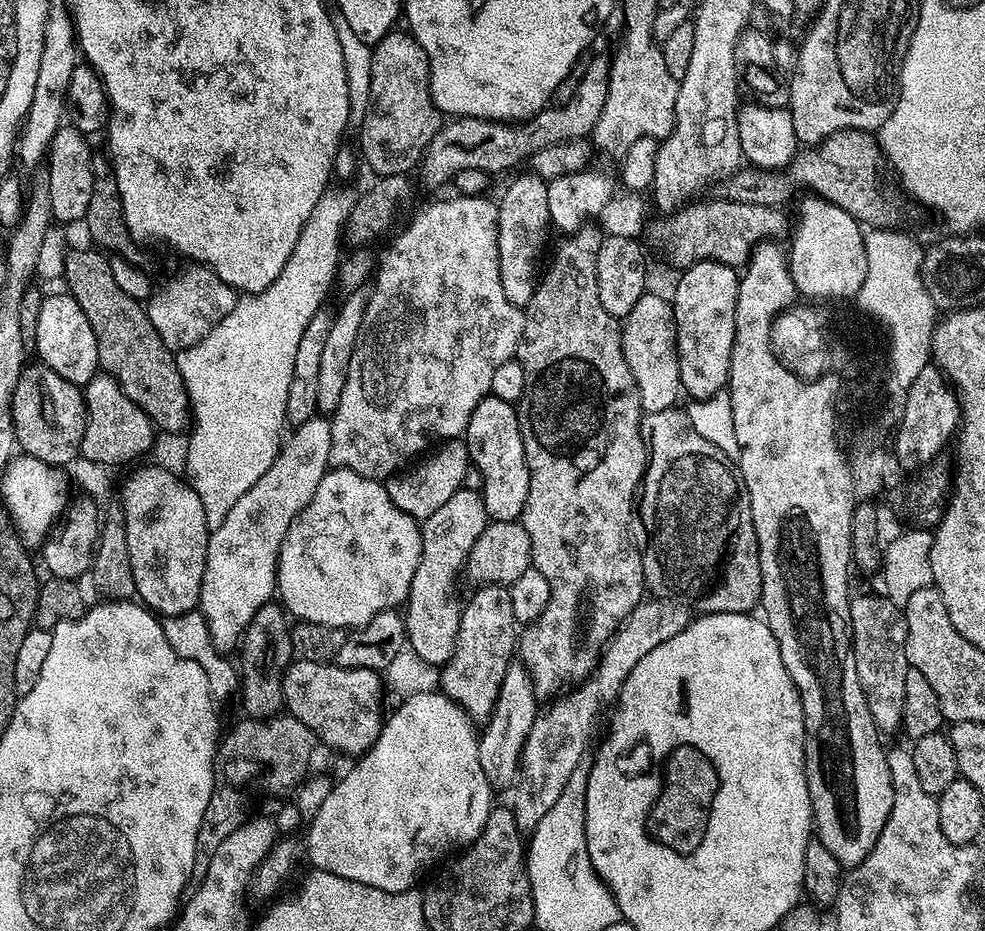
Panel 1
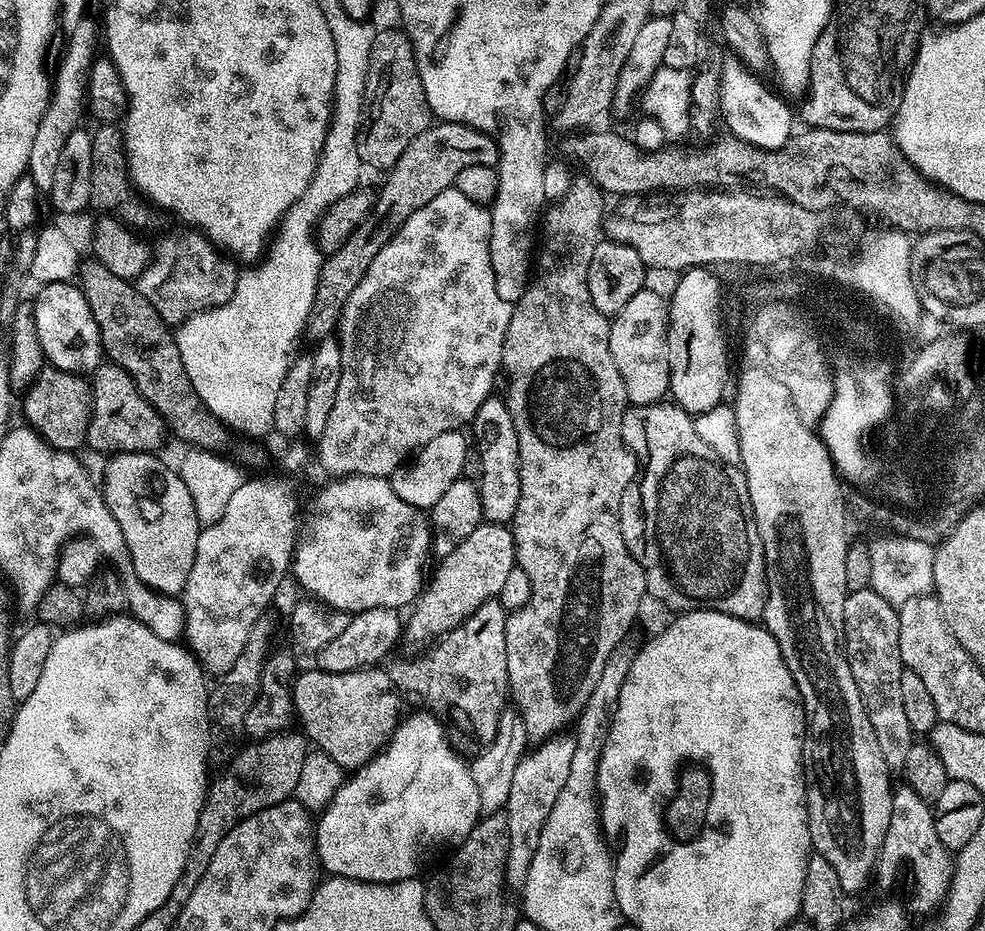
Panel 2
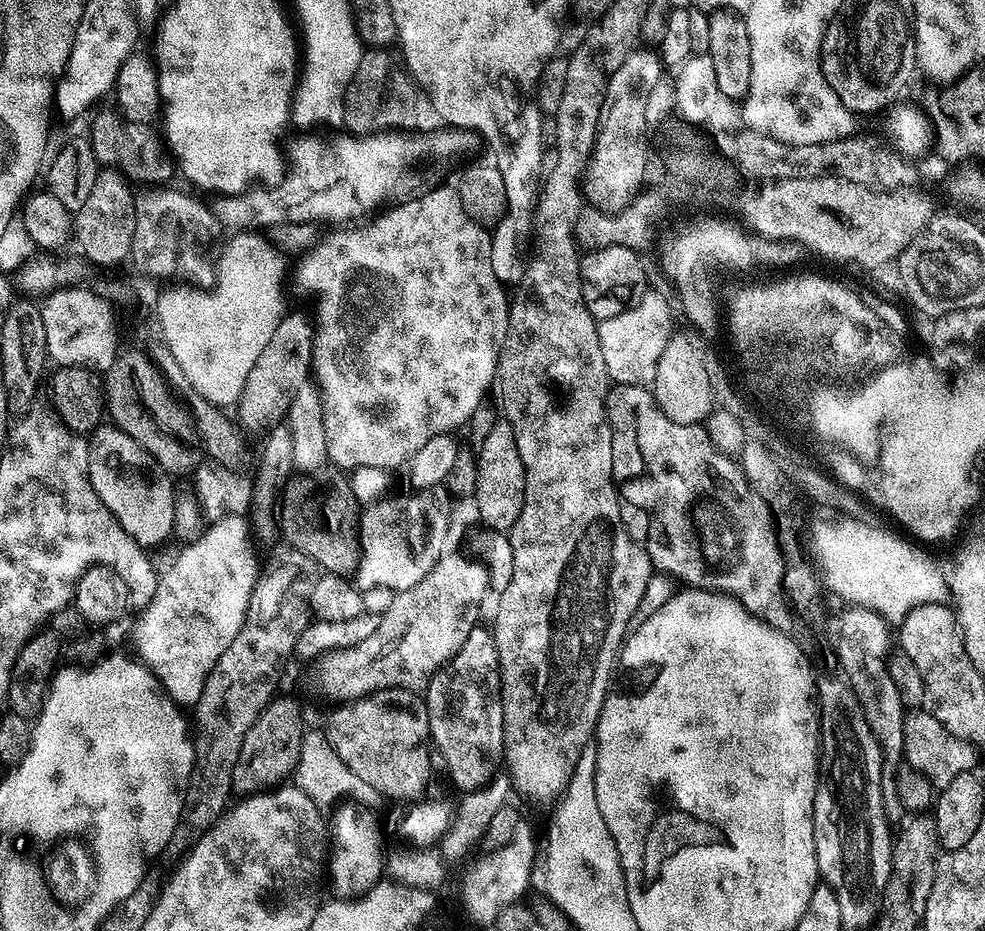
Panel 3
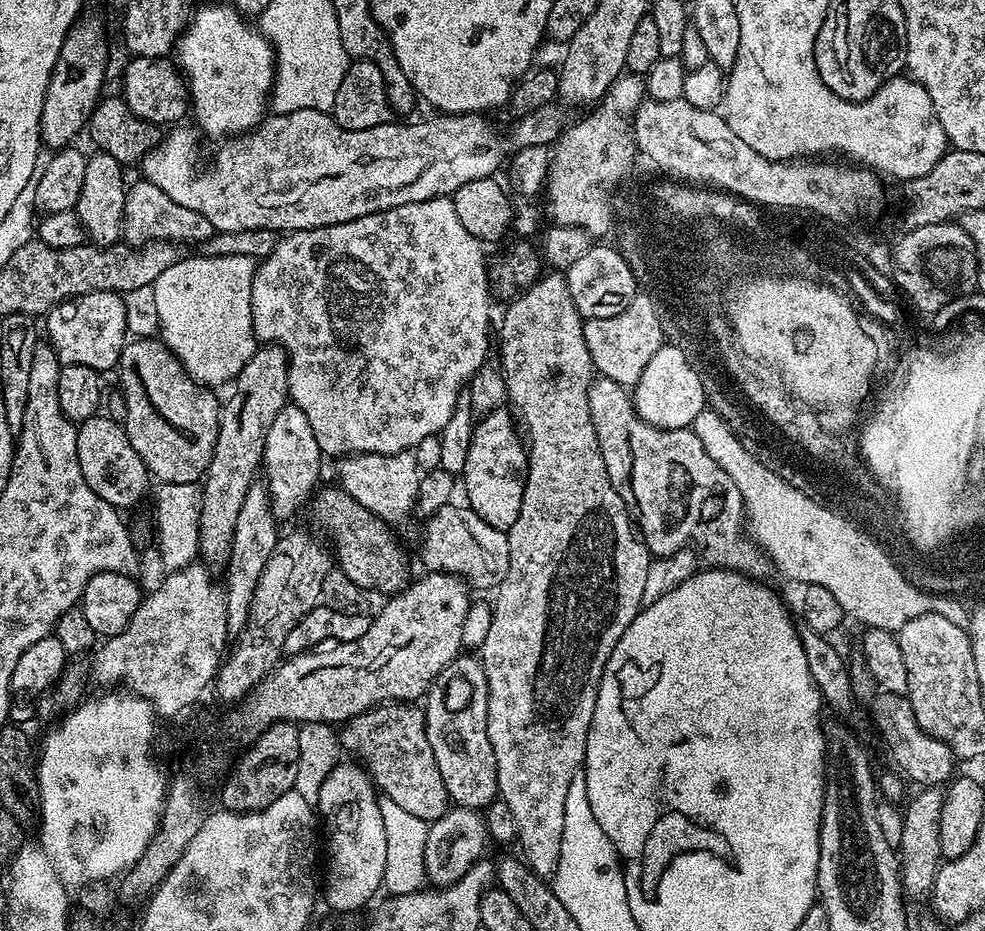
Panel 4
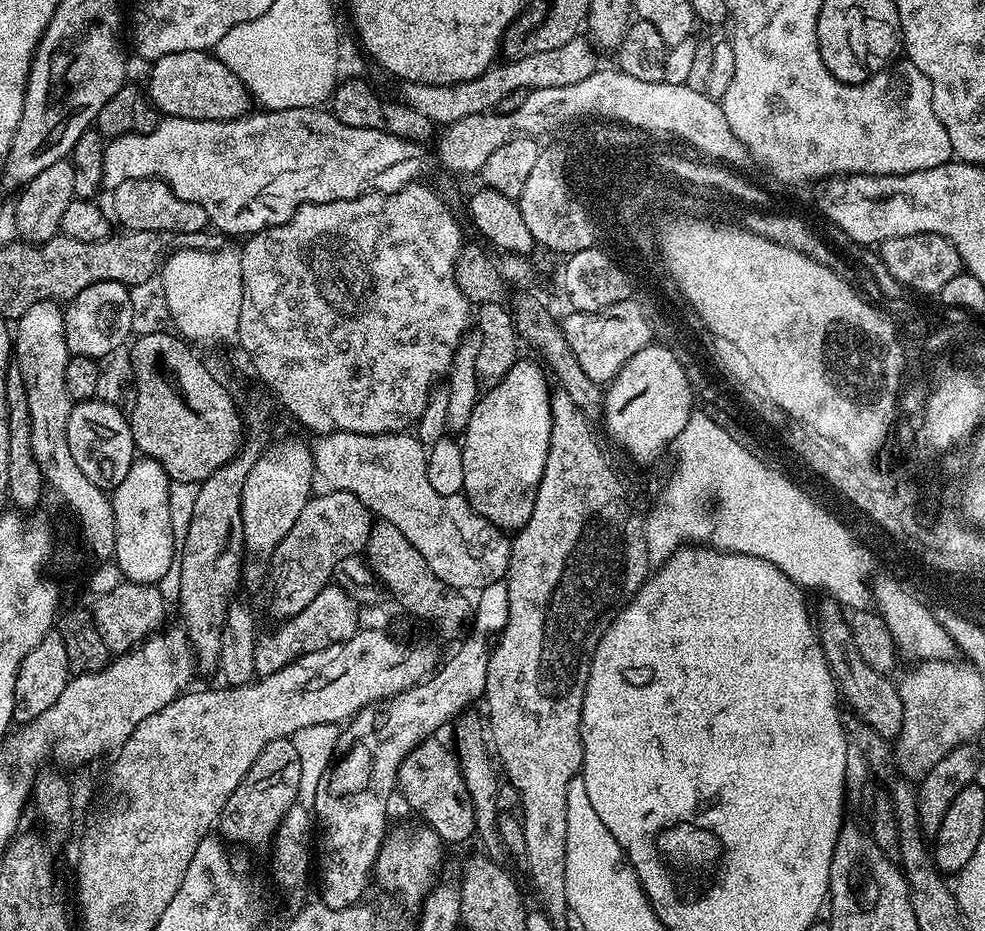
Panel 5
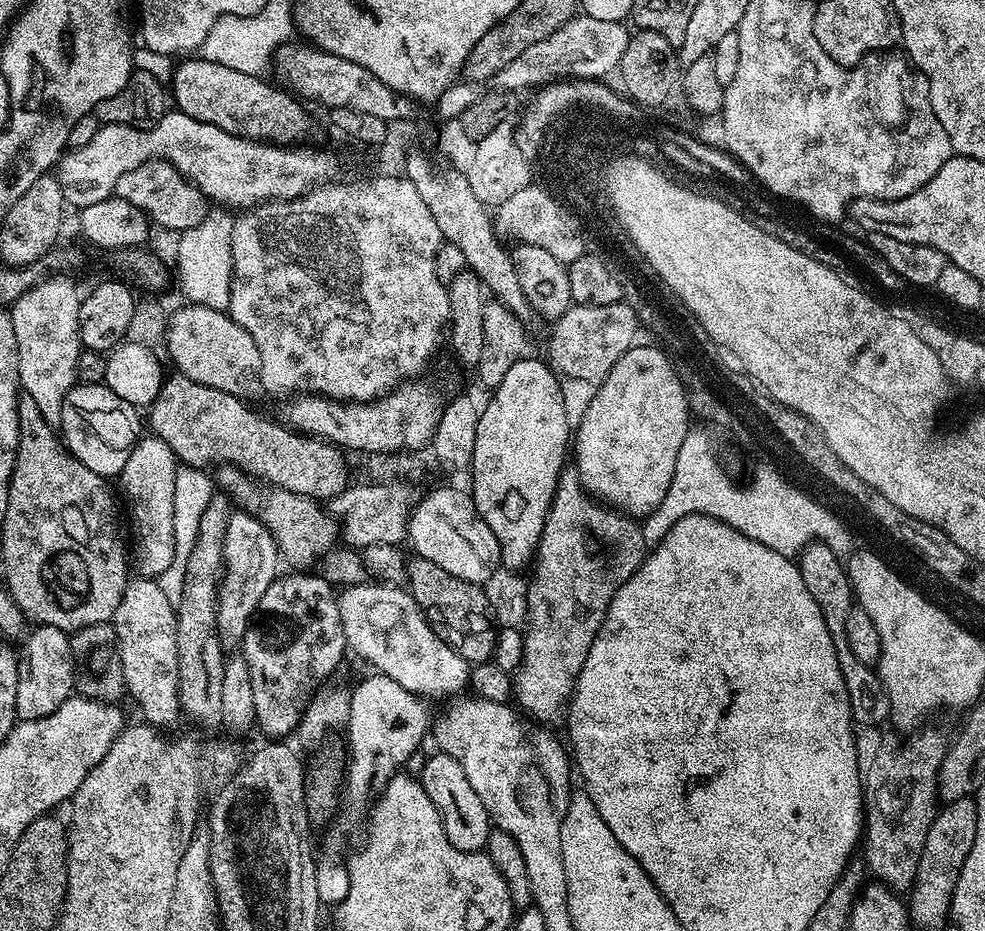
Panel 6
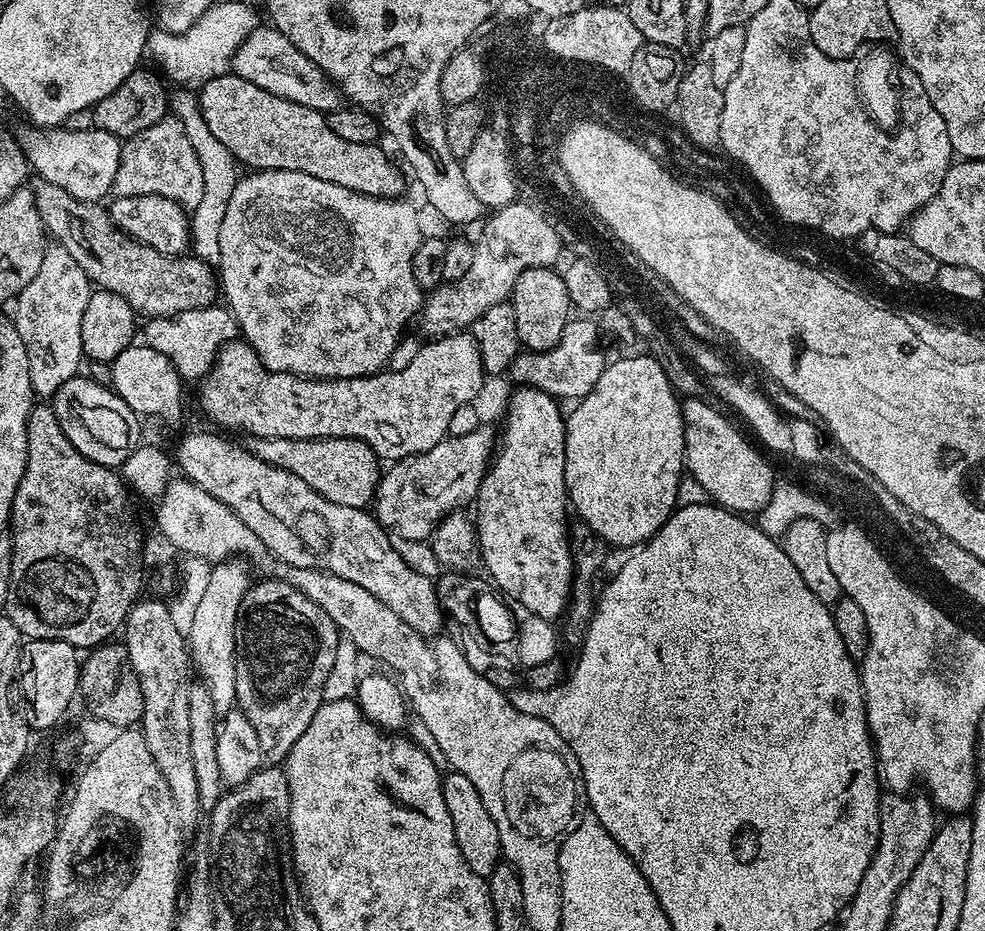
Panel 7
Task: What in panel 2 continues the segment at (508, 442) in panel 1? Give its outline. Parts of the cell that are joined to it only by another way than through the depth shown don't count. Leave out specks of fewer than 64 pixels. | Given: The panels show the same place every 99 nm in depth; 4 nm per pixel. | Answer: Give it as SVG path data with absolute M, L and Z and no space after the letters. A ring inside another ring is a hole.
M489 398L478 406L476 417L470 421L471 435L482 456L482 476L478 481L483 519L490 524L511 525L520 493L520 459L518 458L518 434L503 399Z

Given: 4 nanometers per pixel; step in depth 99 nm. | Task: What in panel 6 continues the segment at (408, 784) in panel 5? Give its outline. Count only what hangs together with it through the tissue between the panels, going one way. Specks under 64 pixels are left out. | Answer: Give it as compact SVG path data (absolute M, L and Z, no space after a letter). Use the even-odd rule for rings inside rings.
M439 750L433 753L425 762L424 769L418 772L418 779L426 794L430 794L430 802L434 802L434 806L440 809L446 838L450 838L452 845L460 852L484 852L494 825L488 817L486 806L482 806L482 798L478 798L474 786L470 786L470 778L466 778L466 770L462 770L454 758Z

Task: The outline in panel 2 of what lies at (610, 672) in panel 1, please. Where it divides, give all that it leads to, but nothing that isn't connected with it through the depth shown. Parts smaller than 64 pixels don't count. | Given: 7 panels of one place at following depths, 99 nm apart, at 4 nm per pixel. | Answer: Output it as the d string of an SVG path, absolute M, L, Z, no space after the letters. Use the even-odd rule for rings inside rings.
M564 734L539 743L534 752L521 756L514 770L514 782L510 782L510 798L506 805L508 825L510 826L510 850L504 867L504 879L507 887L523 889L526 874L530 874L530 862L534 862L534 850L538 850L538 838L542 838L542 826L550 818L554 798L570 774L570 762L574 755L574 739Z

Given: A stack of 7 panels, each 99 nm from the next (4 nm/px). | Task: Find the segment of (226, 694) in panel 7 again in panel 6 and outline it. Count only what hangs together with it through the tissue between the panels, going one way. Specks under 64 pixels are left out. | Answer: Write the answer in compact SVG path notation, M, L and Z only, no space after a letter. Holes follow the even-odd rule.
M233 511L228 517L224 535L224 575L220 577L220 592L216 595L216 629L225 649L243 645L244 635L256 613L262 594L270 590L278 575L276 563L282 557L270 530L255 515Z

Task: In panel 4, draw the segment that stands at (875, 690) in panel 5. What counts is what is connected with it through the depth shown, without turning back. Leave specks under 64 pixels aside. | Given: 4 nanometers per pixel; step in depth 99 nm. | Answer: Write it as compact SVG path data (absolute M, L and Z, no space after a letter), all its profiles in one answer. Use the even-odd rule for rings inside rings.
M880 692L871 697L870 703L872 703L870 714L875 720L875 728L877 726L880 730L884 744L888 747L893 762L897 764L895 767L911 783L913 780L914 783L920 784L916 786L940 786L953 779L952 767L958 764L957 757L952 755L950 746L946 746L946 742L926 734L926 730L918 726L918 718L914 718L914 710L907 698L892 696L889 692Z

